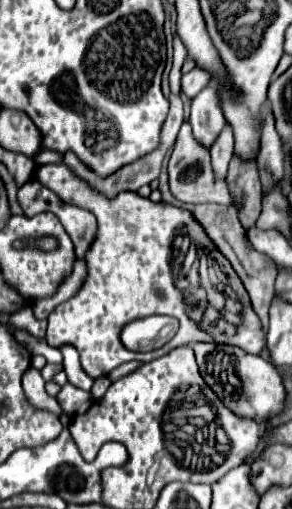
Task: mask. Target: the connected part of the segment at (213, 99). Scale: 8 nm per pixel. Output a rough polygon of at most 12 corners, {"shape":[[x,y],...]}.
{"shape":[[215,88],[191,102],[193,136],[211,148],[225,126]]}

